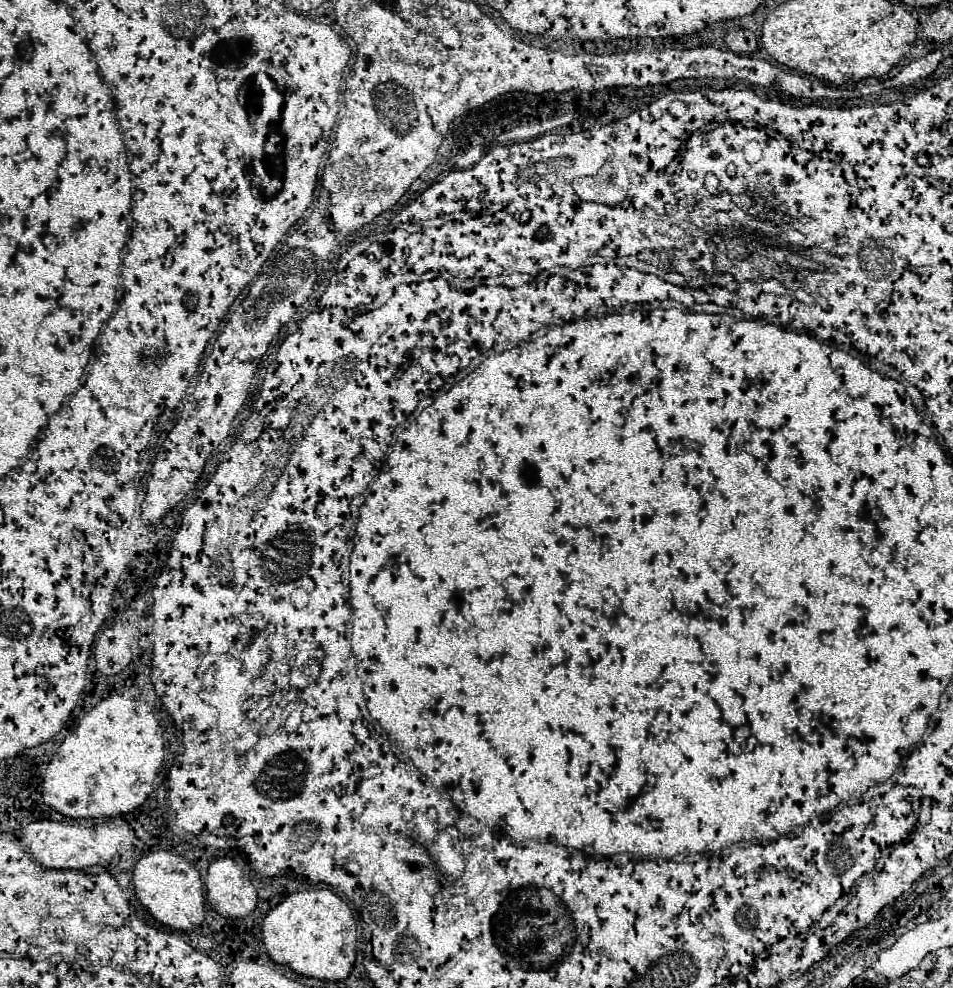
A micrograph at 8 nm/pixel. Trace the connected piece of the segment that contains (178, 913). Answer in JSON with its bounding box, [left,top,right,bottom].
[134,851,204,929]

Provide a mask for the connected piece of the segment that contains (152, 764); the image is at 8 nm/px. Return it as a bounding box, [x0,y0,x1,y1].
[44,695,167,819]

